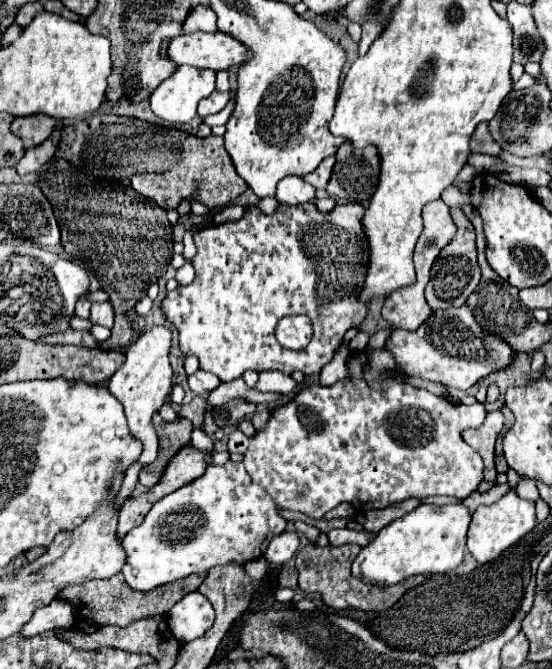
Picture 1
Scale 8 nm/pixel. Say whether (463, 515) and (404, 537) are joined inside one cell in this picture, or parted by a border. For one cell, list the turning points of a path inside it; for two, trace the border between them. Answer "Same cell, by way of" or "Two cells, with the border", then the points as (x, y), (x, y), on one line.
Same cell, by way of (446, 518), (426, 539)

